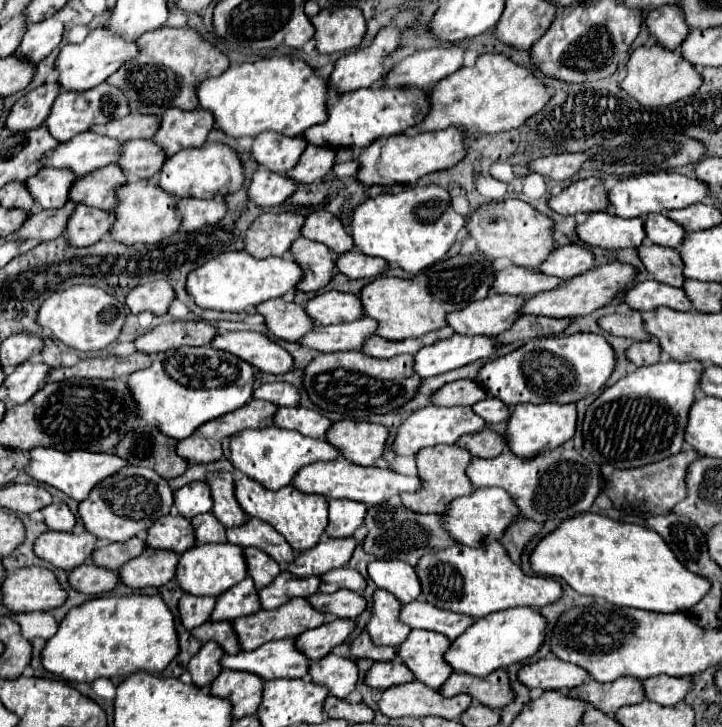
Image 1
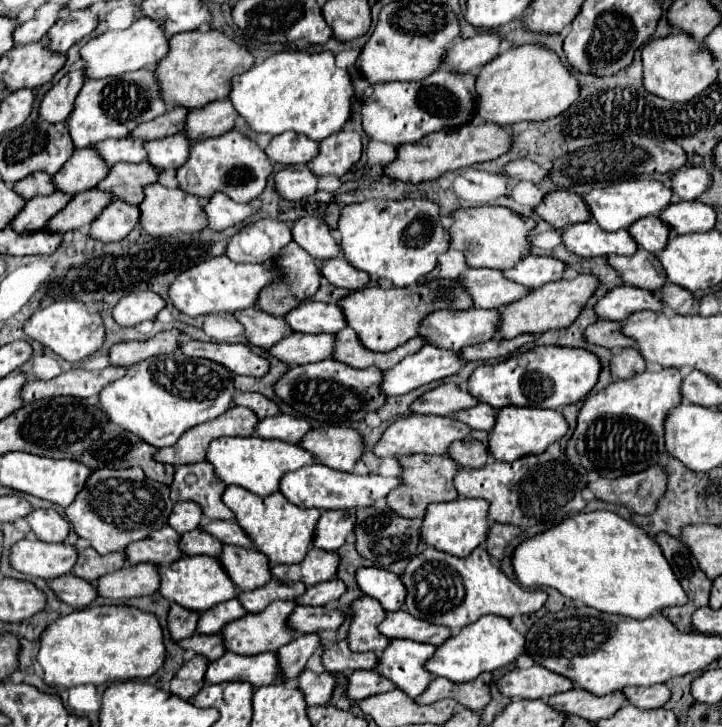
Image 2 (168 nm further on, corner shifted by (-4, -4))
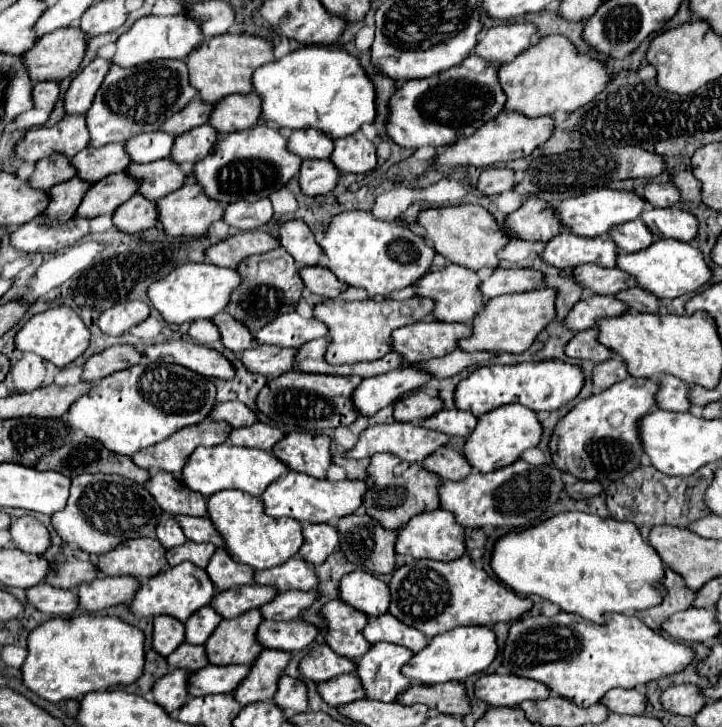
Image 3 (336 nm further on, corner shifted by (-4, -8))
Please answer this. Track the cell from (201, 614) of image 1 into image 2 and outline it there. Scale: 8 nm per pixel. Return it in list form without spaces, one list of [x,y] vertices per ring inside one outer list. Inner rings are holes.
[[[171,604],[169,616],[167,616],[167,628],[169,628],[171,640],[179,642],[187,636],[193,636],[197,620],[199,620],[197,612],[183,612],[183,608],[179,608],[179,604]]]

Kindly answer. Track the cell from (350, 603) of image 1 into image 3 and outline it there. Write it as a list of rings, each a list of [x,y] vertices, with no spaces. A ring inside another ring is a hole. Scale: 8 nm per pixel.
[[[267,620],[259,626],[259,642],[265,648],[285,650],[285,652],[299,652],[307,648],[319,634],[319,628],[305,620],[291,620],[291,622],[273,622]]]

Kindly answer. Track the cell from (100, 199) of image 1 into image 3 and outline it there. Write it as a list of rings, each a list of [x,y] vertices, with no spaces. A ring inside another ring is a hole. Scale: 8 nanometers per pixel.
[[[155,160],[149,164],[129,164],[127,176],[135,178],[139,182],[139,194],[147,200],[157,202],[159,198],[167,196],[169,192],[183,186],[185,174],[179,170],[179,166],[173,160]]]

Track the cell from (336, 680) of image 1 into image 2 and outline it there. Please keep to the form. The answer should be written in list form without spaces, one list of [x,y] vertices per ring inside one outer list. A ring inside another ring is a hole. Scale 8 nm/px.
[[[303,670],[297,678],[297,688],[303,692],[307,706],[321,706],[329,702],[331,690],[335,688],[335,678],[329,672],[315,674],[311,670]]]

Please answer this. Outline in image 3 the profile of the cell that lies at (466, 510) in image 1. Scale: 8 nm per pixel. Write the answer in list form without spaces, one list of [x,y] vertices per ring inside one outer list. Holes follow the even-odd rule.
[[[437,508],[433,512],[423,512],[419,516],[413,516],[409,524],[399,530],[399,538],[395,544],[397,554],[411,554],[413,558],[431,558],[431,560],[457,560],[465,554],[465,530],[455,520],[453,512],[447,512],[443,508]]]

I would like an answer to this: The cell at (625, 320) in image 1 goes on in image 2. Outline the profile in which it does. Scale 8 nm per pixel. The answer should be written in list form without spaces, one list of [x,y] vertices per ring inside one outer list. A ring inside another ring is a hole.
[[[597,320],[587,330],[583,330],[583,340],[589,344],[597,344],[609,350],[621,350],[629,348],[631,340],[619,332],[619,324],[611,320]]]

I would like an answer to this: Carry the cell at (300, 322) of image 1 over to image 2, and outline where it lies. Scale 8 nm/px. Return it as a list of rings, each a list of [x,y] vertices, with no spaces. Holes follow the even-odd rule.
[[[245,308],[233,314],[237,322],[245,328],[245,338],[251,346],[259,348],[271,348],[275,340],[281,340],[283,336],[291,334],[291,328],[283,324],[283,318],[275,318],[271,314],[265,314],[259,308]]]

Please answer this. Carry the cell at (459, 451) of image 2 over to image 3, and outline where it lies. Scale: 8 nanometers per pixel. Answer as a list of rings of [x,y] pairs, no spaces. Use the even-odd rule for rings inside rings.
[[[443,446],[435,450],[429,458],[423,460],[423,466],[431,472],[435,472],[443,480],[463,480],[471,474],[471,464],[463,460],[461,452],[455,452],[449,446]]]

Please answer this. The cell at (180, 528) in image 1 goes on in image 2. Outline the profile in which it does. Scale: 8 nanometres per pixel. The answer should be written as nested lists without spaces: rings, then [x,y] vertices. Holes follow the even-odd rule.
[[[161,528],[151,532],[151,536],[137,540],[125,548],[125,558],[131,564],[149,562],[155,566],[171,564],[179,560],[183,554],[179,552],[179,534],[171,532],[171,528]]]

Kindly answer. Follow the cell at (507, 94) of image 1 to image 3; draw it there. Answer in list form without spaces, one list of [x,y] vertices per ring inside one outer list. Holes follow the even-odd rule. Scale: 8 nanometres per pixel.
[[[545,36],[513,62],[501,64],[499,84],[507,96],[505,112],[519,112],[527,118],[551,116],[559,110],[571,114],[579,106],[591,102],[609,82],[603,64],[591,56],[577,54],[575,46],[565,36]]]

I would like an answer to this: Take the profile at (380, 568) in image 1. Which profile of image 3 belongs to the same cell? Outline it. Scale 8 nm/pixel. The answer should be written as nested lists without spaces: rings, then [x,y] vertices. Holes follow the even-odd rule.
[[[351,572],[341,580],[341,600],[353,608],[369,614],[381,616],[389,612],[389,586],[375,578],[371,572]]]

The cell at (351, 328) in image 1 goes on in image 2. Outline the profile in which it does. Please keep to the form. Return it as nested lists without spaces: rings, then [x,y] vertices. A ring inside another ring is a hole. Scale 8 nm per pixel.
[[[295,332],[295,334],[285,336],[271,348],[267,348],[267,352],[273,358],[285,362],[287,366],[297,366],[297,364],[309,364],[309,362],[319,362],[325,358],[331,358],[333,346],[335,346],[333,334],[299,336]]]

